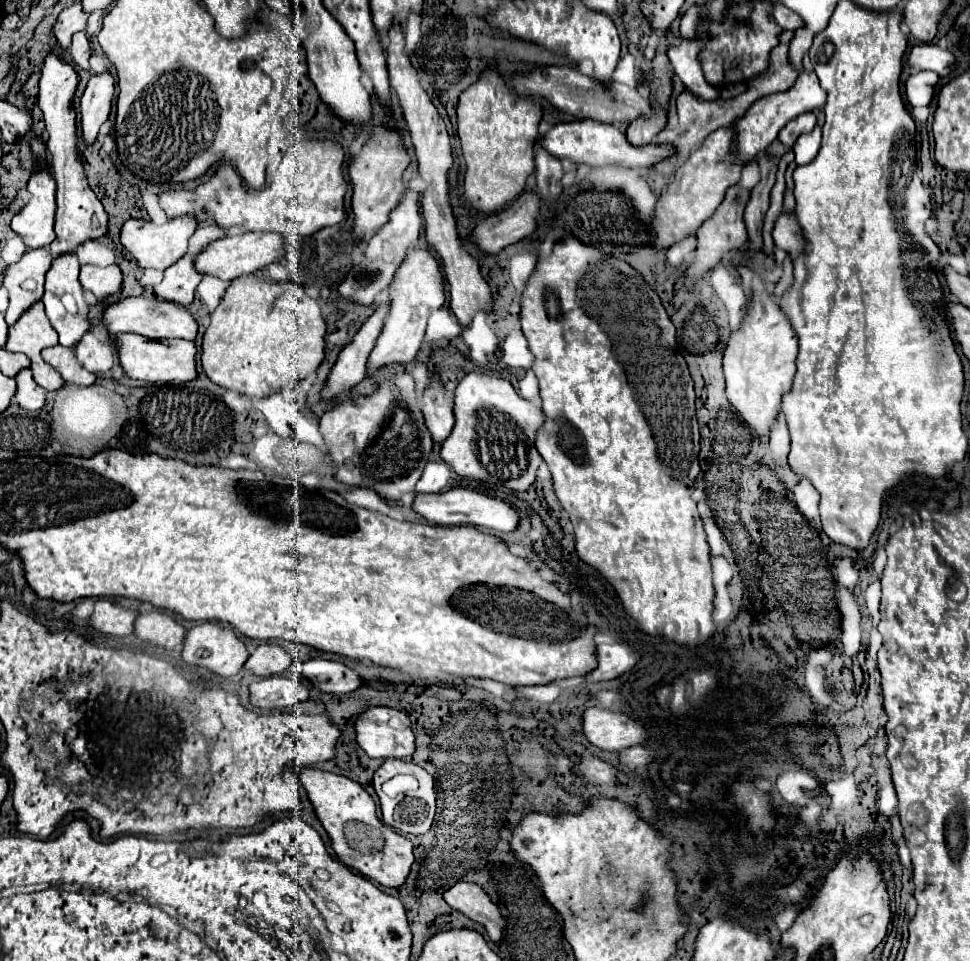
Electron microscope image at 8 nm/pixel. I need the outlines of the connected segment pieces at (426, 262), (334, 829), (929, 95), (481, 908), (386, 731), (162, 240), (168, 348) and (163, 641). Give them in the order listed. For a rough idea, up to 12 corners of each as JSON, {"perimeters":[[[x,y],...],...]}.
{"perimeters":[[[411,249],[389,285],[373,373],[413,361],[445,303],[431,249]],[[298,767],[337,857],[383,887],[413,863],[407,837],[343,775]],[[923,71],[907,79],[911,107],[927,107],[939,75]],[[459,881],[443,899],[481,923],[493,943],[507,927],[499,907],[477,885]],[[371,707],[355,723],[369,757],[405,759],[415,735],[405,713]],[[197,217],[129,219],[121,245],[139,267],[165,271],[187,253]],[[115,335],[131,379],[197,379],[193,341]],[[169,613],[135,621],[135,635],[163,649],[183,645],[187,629]]]}

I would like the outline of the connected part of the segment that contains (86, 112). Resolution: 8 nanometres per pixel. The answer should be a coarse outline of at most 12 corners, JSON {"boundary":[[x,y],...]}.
{"boundary":[[93,75],[81,97],[87,143],[109,119],[115,77]]}

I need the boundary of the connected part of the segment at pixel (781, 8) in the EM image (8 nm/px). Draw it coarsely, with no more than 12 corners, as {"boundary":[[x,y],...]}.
{"boundary":[[775,5],[773,17],[783,29],[803,27],[801,17],[785,5]]}

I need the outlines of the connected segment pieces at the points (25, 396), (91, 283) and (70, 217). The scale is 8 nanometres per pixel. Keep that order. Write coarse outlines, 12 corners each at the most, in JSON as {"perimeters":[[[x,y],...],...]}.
{"perimeters":[[[29,369],[17,377],[15,401],[29,411],[45,405],[45,389]],[[83,265],[79,281],[97,301],[121,291],[117,265]],[[49,53],[39,107],[57,181],[53,257],[107,235],[87,183],[73,95],[79,75]]]}

